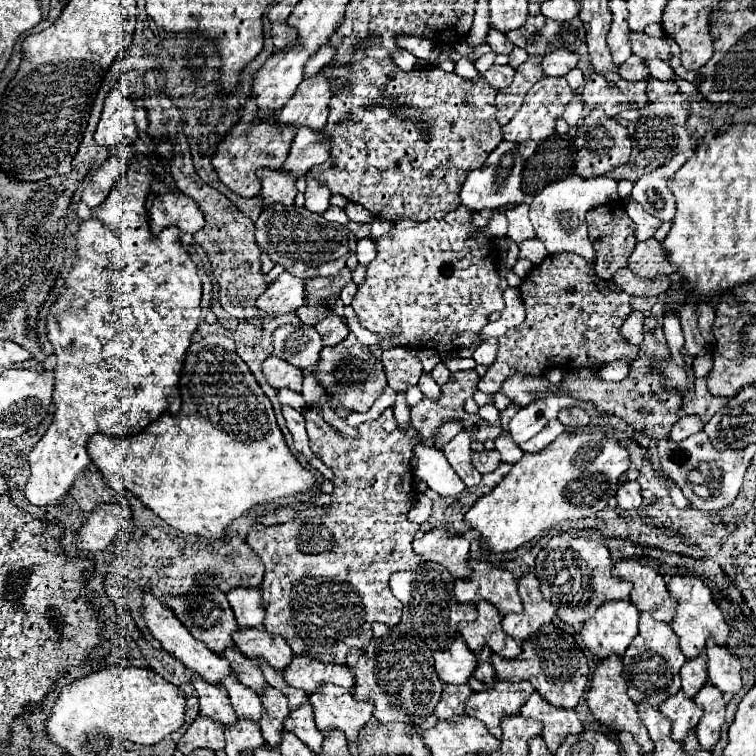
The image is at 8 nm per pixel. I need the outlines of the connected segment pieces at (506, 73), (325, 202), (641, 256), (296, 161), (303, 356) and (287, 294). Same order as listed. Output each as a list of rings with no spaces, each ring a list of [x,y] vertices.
[[[492,65],[486,73],[484,79],[494,87],[494,89],[504,89],[510,85],[514,77],[514,69],[510,65]]]
[[[308,179],[308,187],[306,187],[304,195],[306,195],[304,207],[312,213],[324,213],[330,207],[332,193],[328,191],[328,187],[318,183],[316,179]]]
[[[656,239],[636,243],[636,249],[628,259],[628,267],[642,279],[656,279],[660,275],[670,275],[676,269],[674,265],[670,265],[666,251]]]
[[[300,127],[282,169],[290,171],[296,177],[302,177],[304,171],[320,165],[330,155],[330,149],[330,137],[326,137],[320,129]]]
[[[280,325],[272,335],[272,343],[274,355],[300,369],[312,367],[324,347],[320,335],[310,325]]]
[[[284,271],[262,297],[258,297],[258,307],[266,315],[294,313],[306,301],[306,279],[300,279]]]

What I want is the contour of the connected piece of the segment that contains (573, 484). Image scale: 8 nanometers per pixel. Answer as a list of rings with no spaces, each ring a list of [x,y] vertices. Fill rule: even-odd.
[[[570,433],[560,435],[544,451],[524,453],[518,463],[512,465],[510,473],[486,495],[482,495],[466,513],[464,521],[480,533],[480,543],[486,545],[488,553],[508,553],[516,551],[524,543],[542,535],[550,527],[564,521],[578,521],[604,509],[618,489],[618,477],[628,469],[628,451],[604,433]]]

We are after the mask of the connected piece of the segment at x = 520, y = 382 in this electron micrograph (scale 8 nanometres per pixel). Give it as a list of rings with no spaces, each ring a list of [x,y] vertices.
[[[514,373],[508,379],[504,379],[500,393],[524,407],[524,403],[530,403],[530,399],[534,399],[534,391],[542,391],[542,387],[546,387],[546,383],[542,383],[540,377]]]

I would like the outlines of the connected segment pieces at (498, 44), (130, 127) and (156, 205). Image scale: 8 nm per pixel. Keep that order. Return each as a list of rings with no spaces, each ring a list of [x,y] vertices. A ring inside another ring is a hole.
[[[488,31],[486,43],[492,47],[494,53],[510,53],[514,49],[512,41],[504,33],[500,33],[500,31]]]
[[[112,91],[106,97],[102,117],[94,135],[98,145],[130,145],[138,139],[138,129],[134,125],[134,101],[128,95]]]
[[[182,193],[158,195],[150,207],[152,235],[170,225],[176,225],[182,233],[200,231],[200,227],[204,227],[204,217],[198,203]]]

